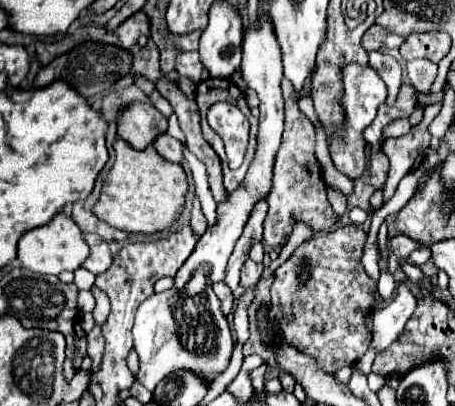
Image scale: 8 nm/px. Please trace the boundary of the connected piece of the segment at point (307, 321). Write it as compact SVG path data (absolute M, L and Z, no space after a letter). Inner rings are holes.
M359 225L339 227L329 235L313 235L275 271L271 313L279 319L287 343L317 363L327 363L327 373L359 361L371 339L365 317L371 313L371 295L377 287L361 265L365 239L367 233ZM305 269L309 279L301 281Z

